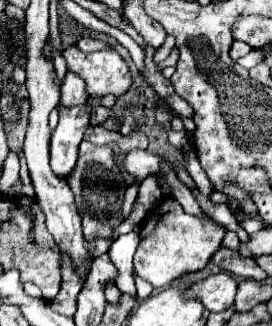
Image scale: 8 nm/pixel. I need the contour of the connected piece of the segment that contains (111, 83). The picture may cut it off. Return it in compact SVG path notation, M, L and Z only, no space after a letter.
M75 45L63 49L67 67L81 75L87 83L87 93L97 95L123 95L131 85L131 73L127 63L115 49L83 53Z

